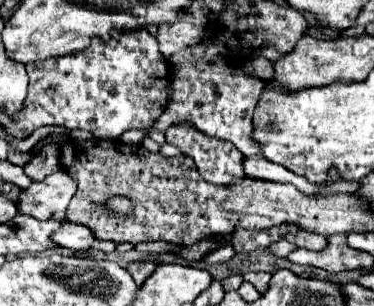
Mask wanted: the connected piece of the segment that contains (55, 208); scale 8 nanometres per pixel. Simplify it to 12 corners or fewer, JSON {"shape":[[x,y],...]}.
{"shape":[[58,169],[32,183],[16,207],[34,219],[64,221],[76,181]]}

